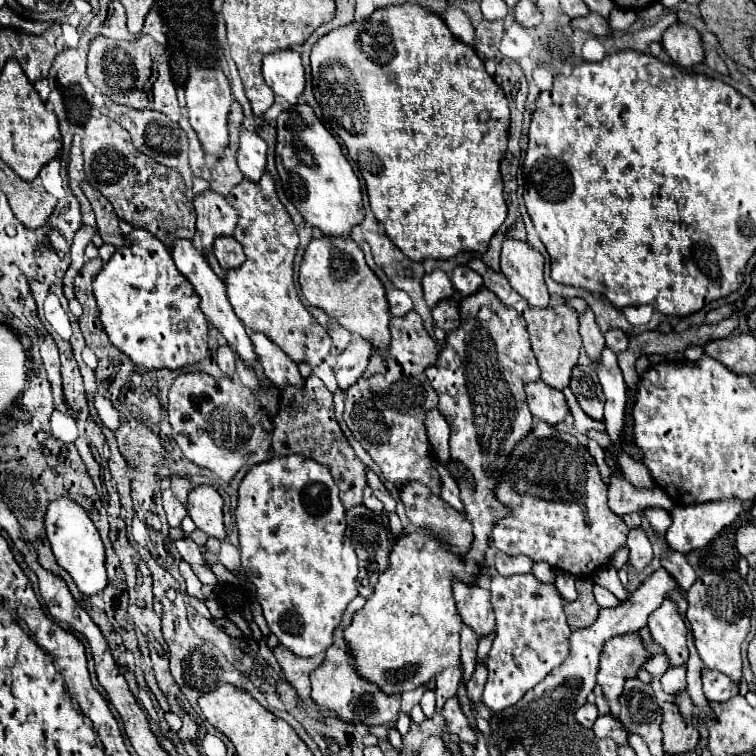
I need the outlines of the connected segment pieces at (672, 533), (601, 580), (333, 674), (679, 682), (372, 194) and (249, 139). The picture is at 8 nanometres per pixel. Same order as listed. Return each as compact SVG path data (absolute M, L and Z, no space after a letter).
M726 500L726 502L710 502L710 504L696 504L696 506L676 506L670 510L670 518L672 518L672 526L668 528L666 540L668 546L676 552L688 554L690 550L702 550L724 526L732 524L734 518L742 512L742 510L750 510L754 506L754 502L744 502L740 504L740 500Z
M606 564L604 568L600 568L600 572L594 572L594 582L604 586L604 588L608 588L620 602L628 600L628 592L620 584L620 578L618 578L616 568L612 564Z
M356 596L348 604L340 626L334 630L334 644L326 650L326 662L320 668L316 668L310 676L312 698L320 706L322 712L332 712L334 716L340 716L344 722L352 722L352 724L364 722L364 724L370 724L370 726L378 726L378 724L390 726L398 718L400 700L396 696L380 692L380 688L376 688L374 684L368 684L366 680L360 680L360 676L356 676L356 670L352 668L352 660L346 654L346 644L344 644L344 638L342 638L344 626L348 626L348 622L352 622L352 616L364 606L364 602L366 600L362 596Z
M678 666L678 668L670 668L662 678L660 678L662 690L666 694L676 696L678 692L686 690L686 666Z
M400 4L400 6L380 8L366 20L352 22L348 26L342 26L338 30L332 30L326 36L322 36L312 48L310 66L312 66L314 96L322 108L322 122L328 128L328 132L332 132L332 136L338 138L346 146L352 166L356 166L358 172L364 176L370 208L372 208L376 220L384 226L388 238L396 244L396 248L400 248L410 260L416 260L416 262L422 262L428 258L450 260L458 252L486 252L490 238L506 220L506 202L502 196L504 184L502 184L502 176L500 176L500 160L506 154L510 110L508 110L508 100L506 100L504 92L500 92L494 78L488 76L488 72L484 70L484 62L478 58L474 48L460 42L448 30L446 22L438 14L434 14L418 4Z
M242 128L236 162L238 162L240 172L248 180L258 182L262 174L266 172L266 142L258 134L252 134Z

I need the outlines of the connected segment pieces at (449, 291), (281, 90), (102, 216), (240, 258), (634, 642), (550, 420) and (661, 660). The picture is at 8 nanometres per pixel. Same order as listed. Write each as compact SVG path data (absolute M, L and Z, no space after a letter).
M438 268L424 276L422 286L424 286L424 300L430 308L434 308L440 300L454 298L454 294L456 294L456 288L452 286L450 276Z
M276 50L262 60L262 72L266 84L276 96L284 96L290 104L298 102L304 90L304 66L296 50Z
M82 182L80 186L82 186L86 198L88 198L90 204L92 204L92 210L94 210L94 214L96 214L98 234L102 236L102 240L104 240L106 244L116 246L116 248L124 246L126 240L124 240L124 236L122 236L122 232L120 232L118 216L116 216L112 204L108 202L108 198L100 196L100 192L96 192L96 188L92 188L88 182Z
M218 236L218 238L214 240L212 252L214 252L218 264L220 264L224 270L238 268L238 266L246 260L240 242L236 242L232 236Z
M638 632L610 638L600 654L598 686L608 700L620 698L624 682L636 678L638 670L652 658Z
M542 380L526 384L526 402L534 420L544 420L546 424L558 424L568 416L568 404L562 392L550 388Z
M654 656L654 658L650 660L650 664L646 666L646 670L648 670L652 676L662 676L668 668L670 668L670 662L668 662L668 658L664 658L664 656Z

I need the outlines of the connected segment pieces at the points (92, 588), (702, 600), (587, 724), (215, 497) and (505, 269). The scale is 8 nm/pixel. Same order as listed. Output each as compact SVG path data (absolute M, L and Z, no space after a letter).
M58 498L58 500L50 502L50 506L48 506L44 526L46 526L46 534L48 534L48 540L52 544L52 552L58 560L58 564L74 578L78 590L84 596L100 594L108 584L108 576L106 576L106 568L104 568L104 546L102 546L96 526L88 518L86 510L82 506L78 506L76 502L72 502L70 498Z
M708 572L688 590L686 600L686 616L692 624L694 644L704 666L724 672L732 682L738 684L742 678L740 646L750 630L752 614L752 594L746 580L738 572Z
M584 704L574 716L576 716L576 720L578 720L584 728L592 728L592 724L594 724L596 718L598 718L598 708L596 708L596 704Z
M202 484L198 488L194 488L188 496L186 508L190 518L194 520L194 524L206 532L208 536L214 536L218 540L224 540L226 530L224 530L224 512L222 512L224 500L222 496L216 492L214 486Z
M504 240L500 270L510 286L534 308L546 308L550 294L544 282L544 258L522 240Z

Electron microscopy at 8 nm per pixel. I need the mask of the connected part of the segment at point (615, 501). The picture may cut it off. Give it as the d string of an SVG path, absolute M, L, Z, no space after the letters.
M612 476L612 484L608 488L608 504L616 516L642 512L648 506L662 506L664 510L676 506L672 500L668 500L668 494L662 488L656 486L650 490L640 490L620 476Z

